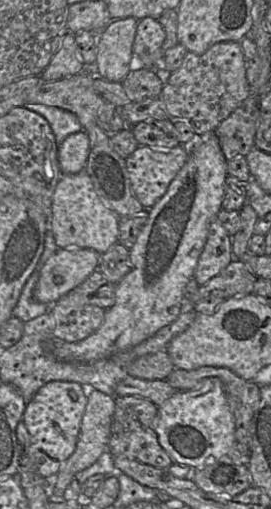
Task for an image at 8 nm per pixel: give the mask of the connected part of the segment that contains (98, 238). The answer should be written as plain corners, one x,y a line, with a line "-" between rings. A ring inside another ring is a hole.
86,171
62,175
53,195
50,222
50,230
60,249
92,249
104,254
119,240
119,218
98,196

